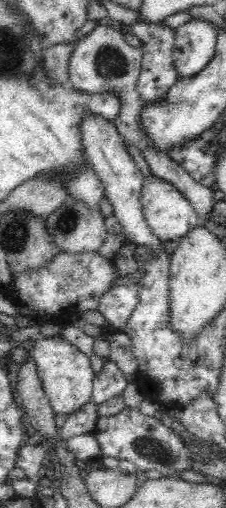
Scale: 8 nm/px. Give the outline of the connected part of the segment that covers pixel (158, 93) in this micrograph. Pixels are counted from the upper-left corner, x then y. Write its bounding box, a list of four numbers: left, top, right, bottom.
[128,22,181,105]

